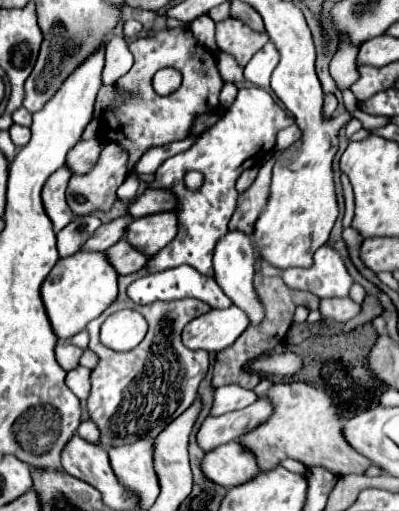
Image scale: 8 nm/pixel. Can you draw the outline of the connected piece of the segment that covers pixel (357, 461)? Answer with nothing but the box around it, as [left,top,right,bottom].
[241,383,371,477]

